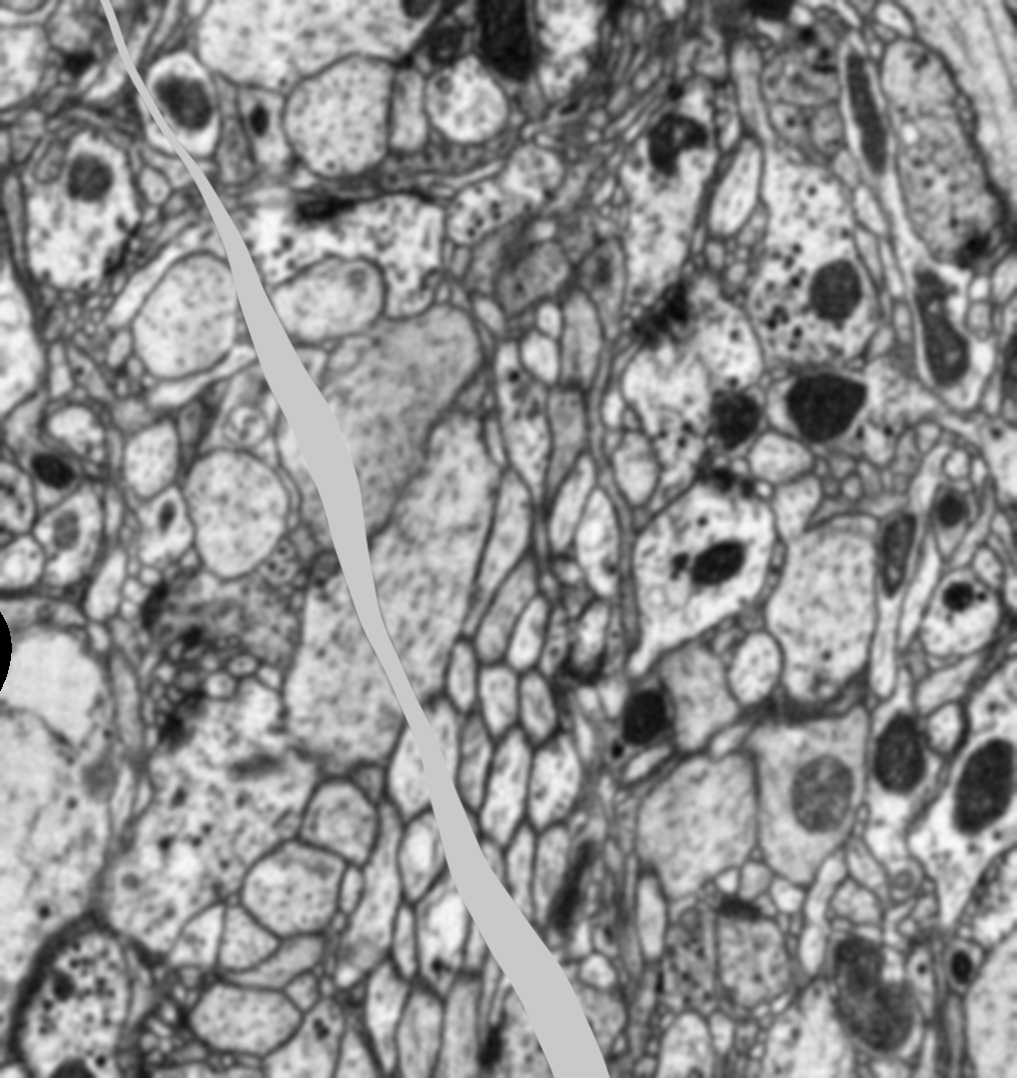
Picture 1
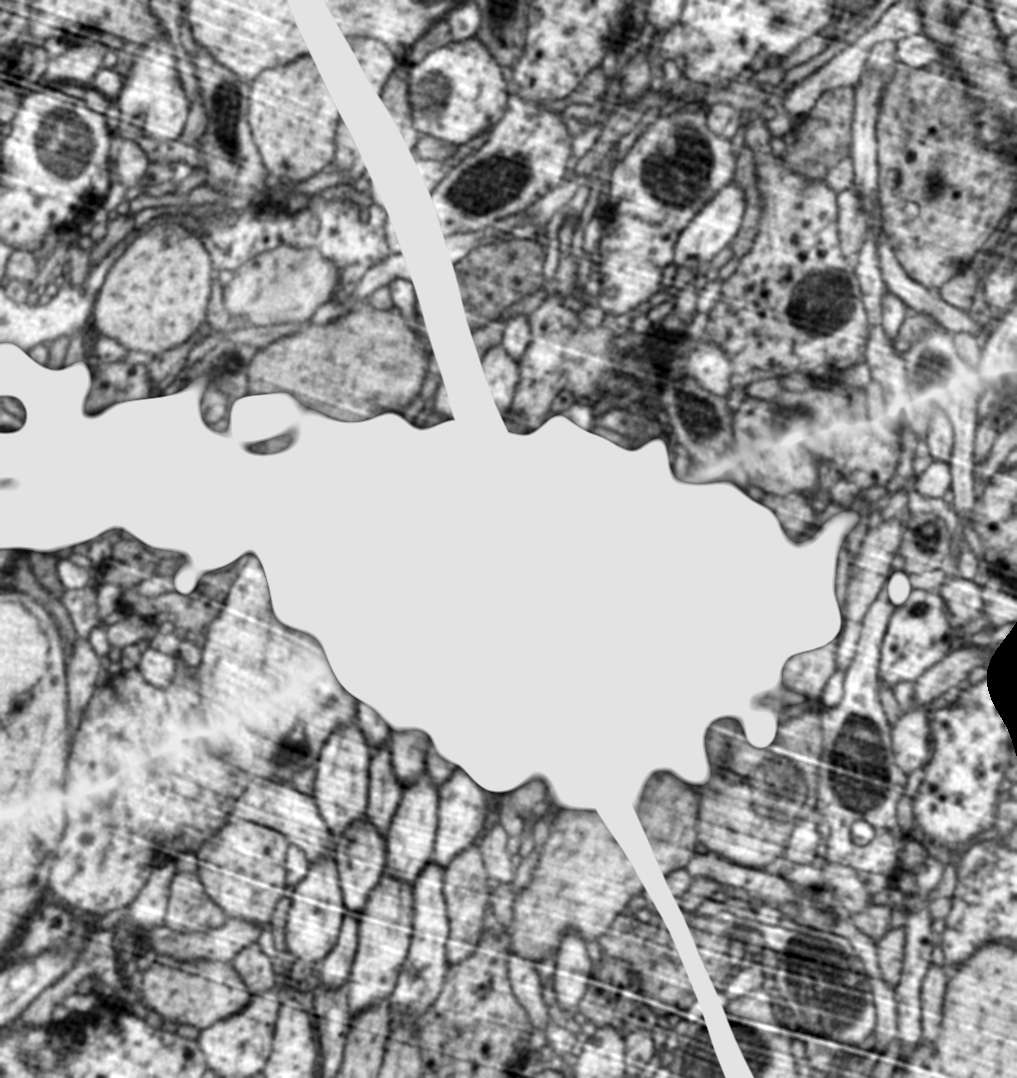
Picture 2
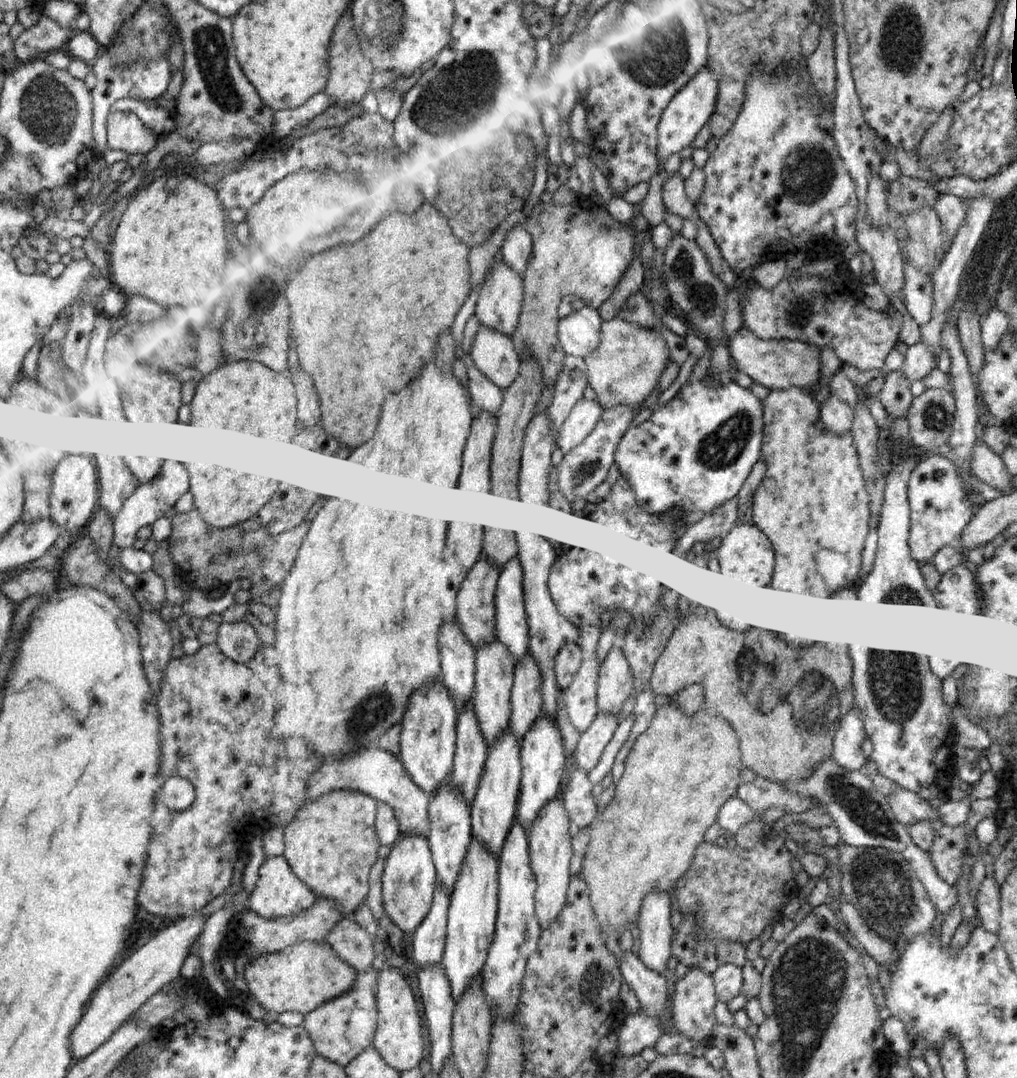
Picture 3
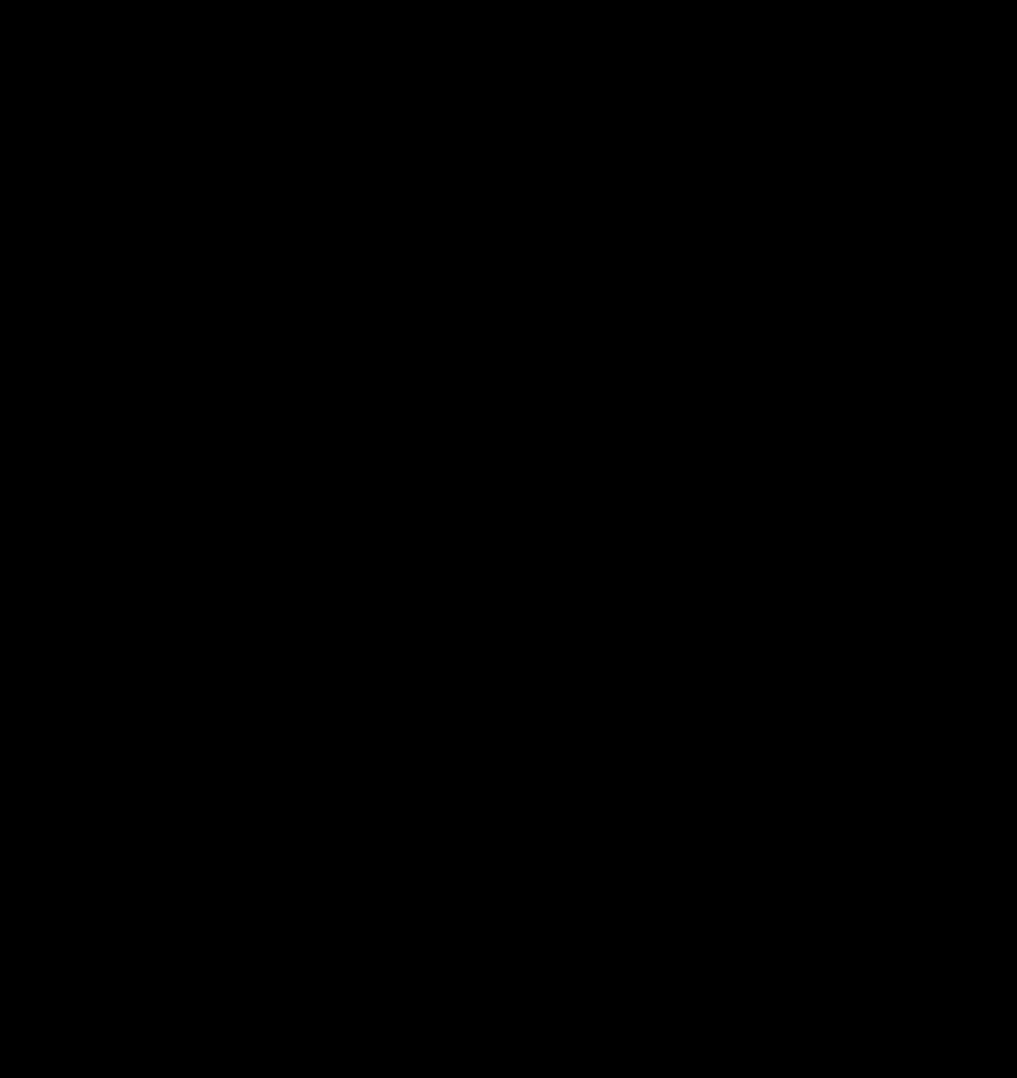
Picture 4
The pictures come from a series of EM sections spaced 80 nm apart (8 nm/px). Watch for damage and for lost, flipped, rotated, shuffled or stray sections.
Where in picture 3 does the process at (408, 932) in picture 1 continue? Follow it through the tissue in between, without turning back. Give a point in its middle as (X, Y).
(430, 941)

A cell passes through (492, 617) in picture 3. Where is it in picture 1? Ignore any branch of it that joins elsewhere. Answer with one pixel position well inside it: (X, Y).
(497, 626)

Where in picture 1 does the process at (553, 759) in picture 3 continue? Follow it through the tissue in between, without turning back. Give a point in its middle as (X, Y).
(557, 772)

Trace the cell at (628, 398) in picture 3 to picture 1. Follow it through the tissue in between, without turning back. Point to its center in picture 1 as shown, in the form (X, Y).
(636, 470)

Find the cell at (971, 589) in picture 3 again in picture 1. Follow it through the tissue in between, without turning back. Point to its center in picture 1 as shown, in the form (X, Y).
(946, 726)

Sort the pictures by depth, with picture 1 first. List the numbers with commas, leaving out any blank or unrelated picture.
1, 2, 3

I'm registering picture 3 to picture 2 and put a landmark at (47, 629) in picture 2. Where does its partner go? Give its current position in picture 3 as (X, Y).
(114, 621)

